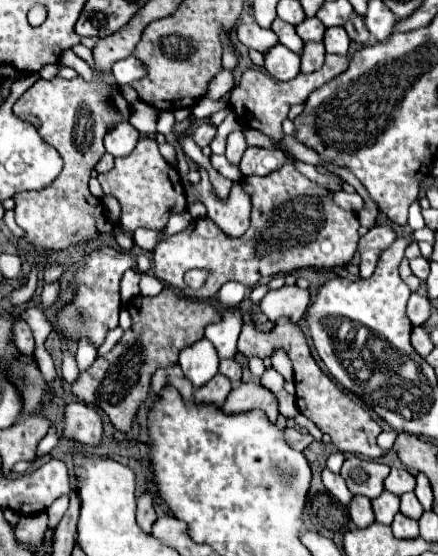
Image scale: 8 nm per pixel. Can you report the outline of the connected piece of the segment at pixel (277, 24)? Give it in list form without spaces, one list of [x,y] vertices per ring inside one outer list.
[[[274,19],[274,23],[272,23],[272,31],[278,35],[280,43],[286,45],[290,51],[294,51],[294,53],[300,53],[300,51],[302,51],[304,41],[298,37],[298,33],[296,33],[296,29],[294,29],[292,25],[284,23],[282,19]]]

